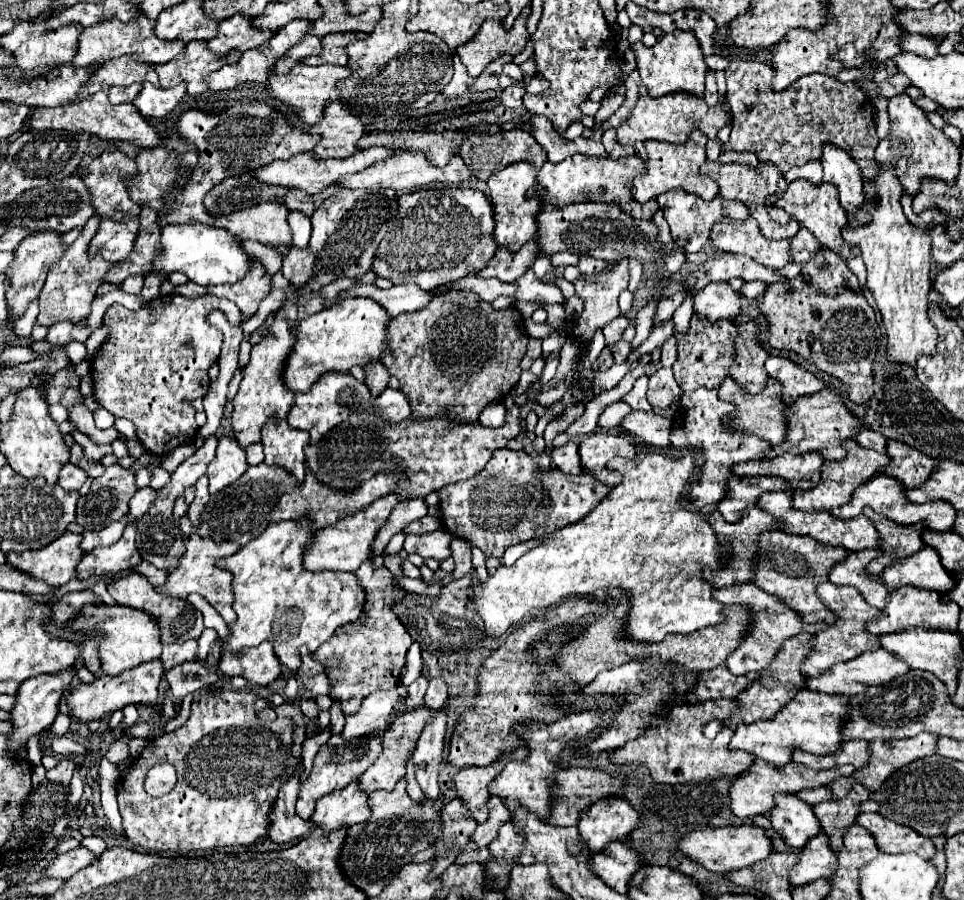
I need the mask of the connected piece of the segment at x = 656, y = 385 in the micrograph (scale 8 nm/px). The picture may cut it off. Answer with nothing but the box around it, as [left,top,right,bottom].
[647,368,681,408]

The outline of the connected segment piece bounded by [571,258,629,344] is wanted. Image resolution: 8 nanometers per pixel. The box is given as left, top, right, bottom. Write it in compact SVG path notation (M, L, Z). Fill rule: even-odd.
M623 258L621 262L615 262L611 268L599 272L599 274L591 274L591 276L579 276L575 280L575 294L583 300L583 312L577 316L577 320L571 326L571 338L585 344L593 340L595 330L601 330L605 324L609 324L613 318L617 318L619 306L617 306L617 298L619 294L627 288L629 284L629 268L627 268L627 258Z

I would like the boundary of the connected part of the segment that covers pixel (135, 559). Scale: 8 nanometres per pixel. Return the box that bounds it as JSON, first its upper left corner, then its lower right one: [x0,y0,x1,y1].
[77,524,141,578]

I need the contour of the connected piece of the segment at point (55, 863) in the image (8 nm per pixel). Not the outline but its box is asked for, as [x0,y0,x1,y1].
[43,846,97,880]

